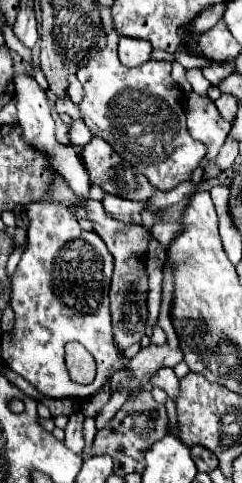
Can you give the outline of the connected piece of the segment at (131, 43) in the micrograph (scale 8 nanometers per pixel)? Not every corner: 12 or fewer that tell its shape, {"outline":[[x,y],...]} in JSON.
{"outline":[[120,38],[118,56],[126,66],[150,60],[146,40]]}

